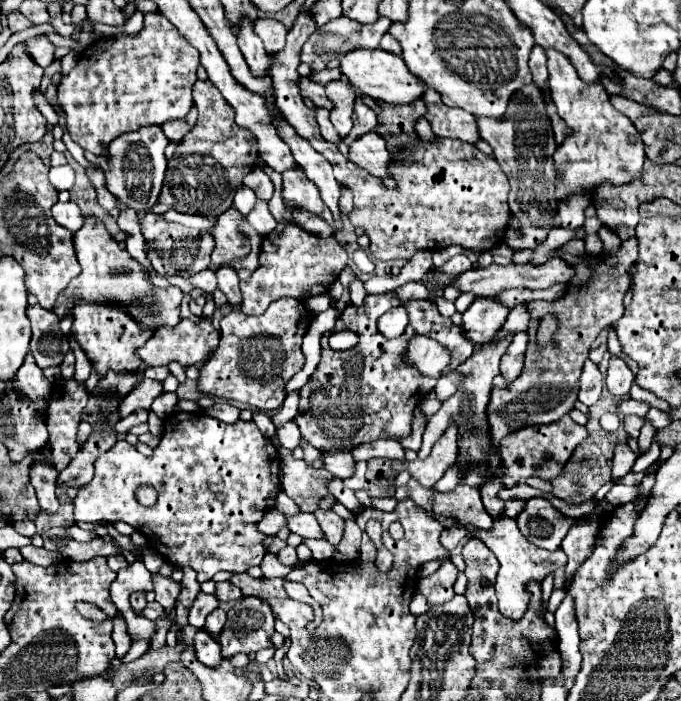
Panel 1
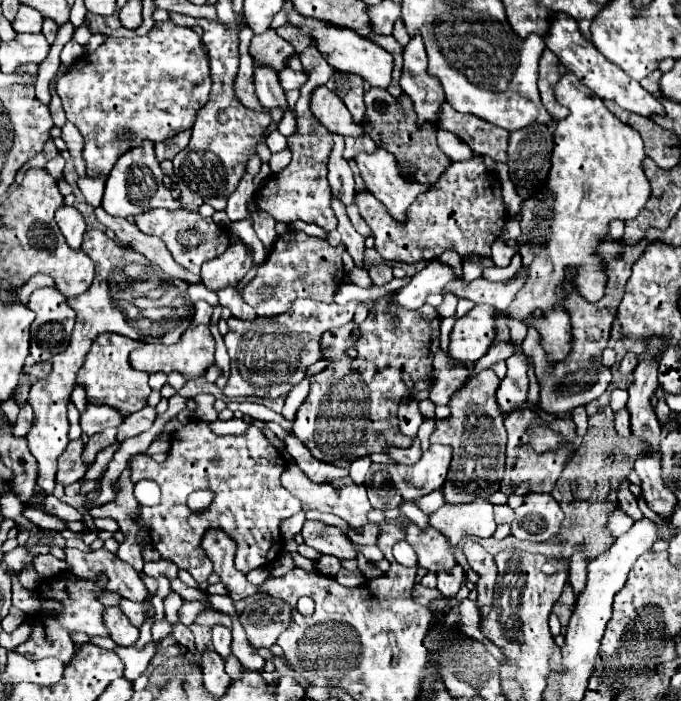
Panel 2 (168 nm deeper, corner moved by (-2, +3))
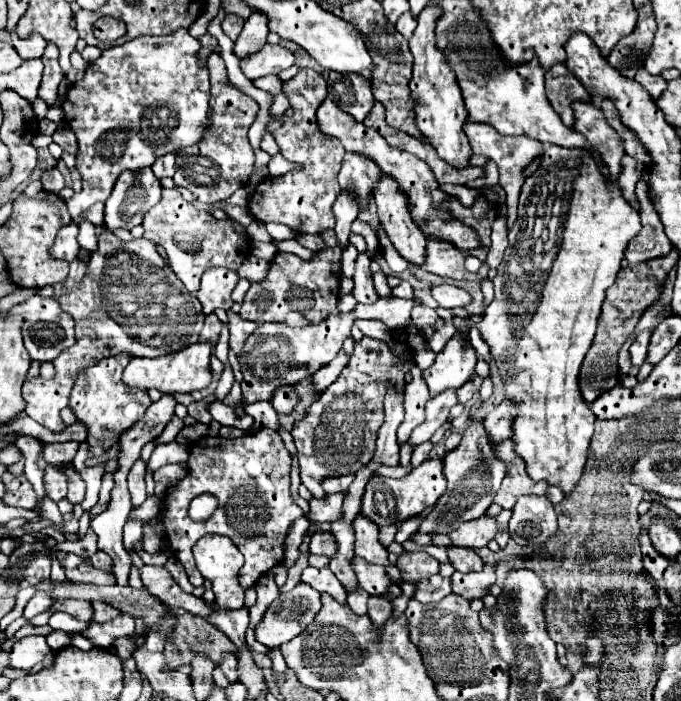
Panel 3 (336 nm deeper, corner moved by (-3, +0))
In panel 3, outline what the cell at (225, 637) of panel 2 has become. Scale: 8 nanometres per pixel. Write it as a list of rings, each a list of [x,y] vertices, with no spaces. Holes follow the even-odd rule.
[[[225,652],[223,658],[221,658],[221,666],[219,666],[219,668],[223,670],[223,674],[225,674],[231,682],[237,682],[237,680],[239,680],[239,674],[237,674],[237,658],[235,658],[235,654]]]

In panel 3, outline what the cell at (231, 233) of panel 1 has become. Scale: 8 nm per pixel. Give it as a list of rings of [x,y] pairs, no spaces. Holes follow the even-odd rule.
[[[211,268],[201,278],[197,298],[203,304],[203,314],[211,314],[215,308],[229,310],[233,306],[231,292],[239,282],[239,274],[227,268]]]

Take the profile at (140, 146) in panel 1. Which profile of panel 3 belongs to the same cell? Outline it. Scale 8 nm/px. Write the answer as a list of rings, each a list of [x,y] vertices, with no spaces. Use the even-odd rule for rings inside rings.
[[[143,168],[143,170],[139,170],[139,172],[125,170],[125,172],[117,178],[109,200],[105,202],[105,226],[107,226],[107,230],[115,230],[115,228],[131,230],[133,226],[141,224],[143,216],[145,216],[159,200],[161,200],[161,182],[159,182],[159,178],[155,178],[155,174],[153,174],[151,168]]]

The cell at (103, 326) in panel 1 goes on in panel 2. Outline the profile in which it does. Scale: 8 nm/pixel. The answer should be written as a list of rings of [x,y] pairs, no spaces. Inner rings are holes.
[[[104,333],[94,341],[90,353],[84,359],[84,365],[78,371],[78,381],[76,381],[80,387],[84,387],[88,403],[114,407],[116,411],[120,411],[122,417],[128,417],[146,407],[148,395],[152,391],[148,385],[148,375],[144,371],[134,371],[128,361],[130,351],[134,351],[140,345],[142,345],[140,341],[114,333]]]

